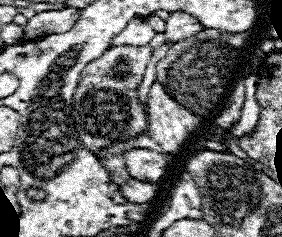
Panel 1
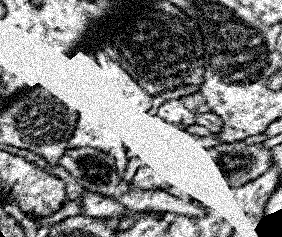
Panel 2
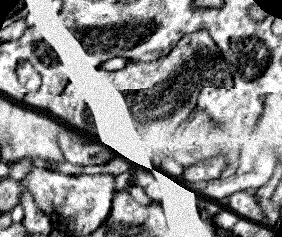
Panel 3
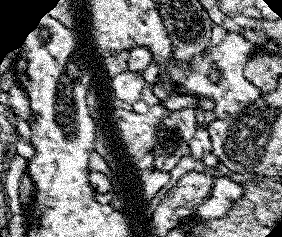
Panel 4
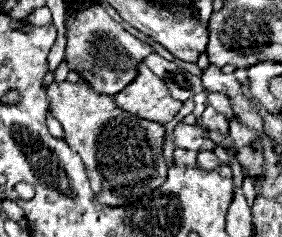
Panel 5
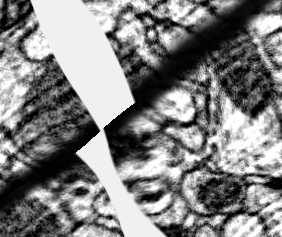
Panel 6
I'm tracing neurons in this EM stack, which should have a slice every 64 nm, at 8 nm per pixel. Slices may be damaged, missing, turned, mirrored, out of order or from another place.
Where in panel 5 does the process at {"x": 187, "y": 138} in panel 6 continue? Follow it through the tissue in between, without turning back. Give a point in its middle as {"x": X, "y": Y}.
{"x": 207, "y": 160}

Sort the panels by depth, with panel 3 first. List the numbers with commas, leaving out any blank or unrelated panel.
3, 5, 2, 4, 1, 6

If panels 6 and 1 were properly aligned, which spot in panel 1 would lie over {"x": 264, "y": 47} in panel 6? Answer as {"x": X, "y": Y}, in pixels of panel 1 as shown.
{"x": 15, "y": 123}

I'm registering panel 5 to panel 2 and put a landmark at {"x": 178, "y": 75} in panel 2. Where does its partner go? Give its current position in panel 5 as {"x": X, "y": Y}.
{"x": 146, "y": 161}

